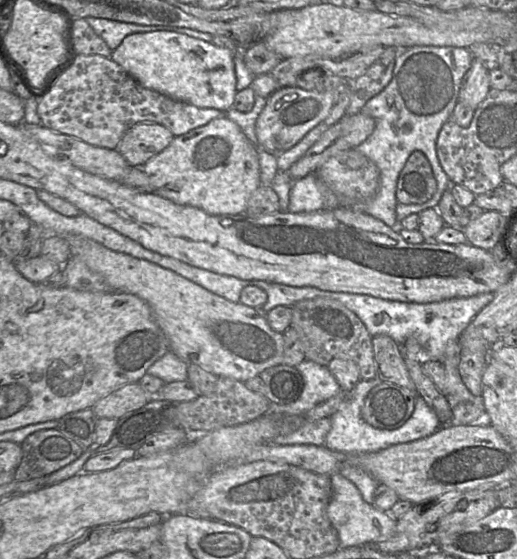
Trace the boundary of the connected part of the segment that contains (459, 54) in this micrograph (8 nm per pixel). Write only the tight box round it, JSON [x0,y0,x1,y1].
[288,46,473,232]

